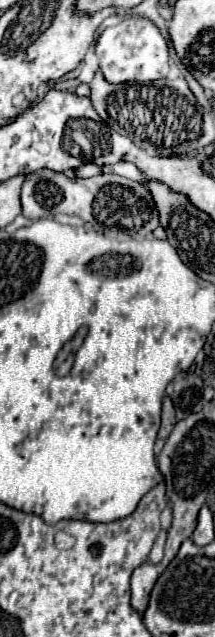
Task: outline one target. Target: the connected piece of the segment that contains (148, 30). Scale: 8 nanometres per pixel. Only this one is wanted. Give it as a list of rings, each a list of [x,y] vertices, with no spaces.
[[[139,16],[125,18],[119,24],[105,28],[97,42],[97,58],[105,80],[111,84],[153,82],[165,78],[169,72],[169,46],[163,34],[151,20]]]

